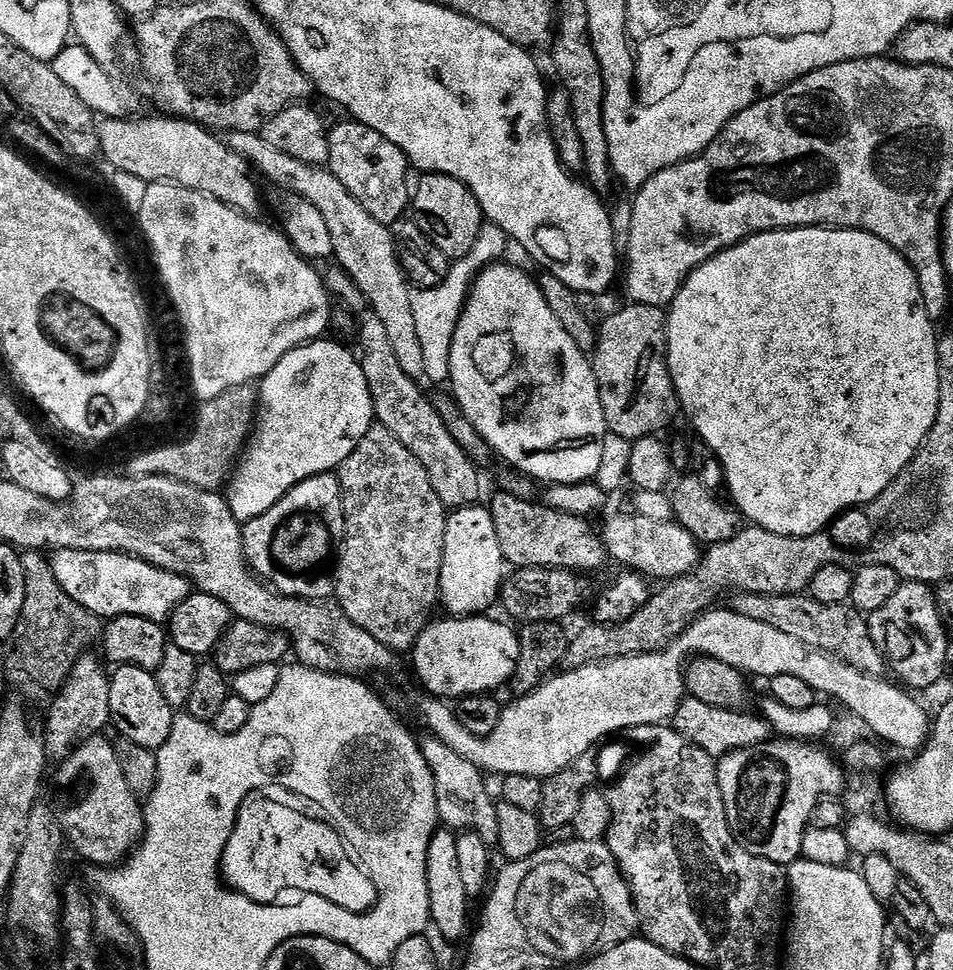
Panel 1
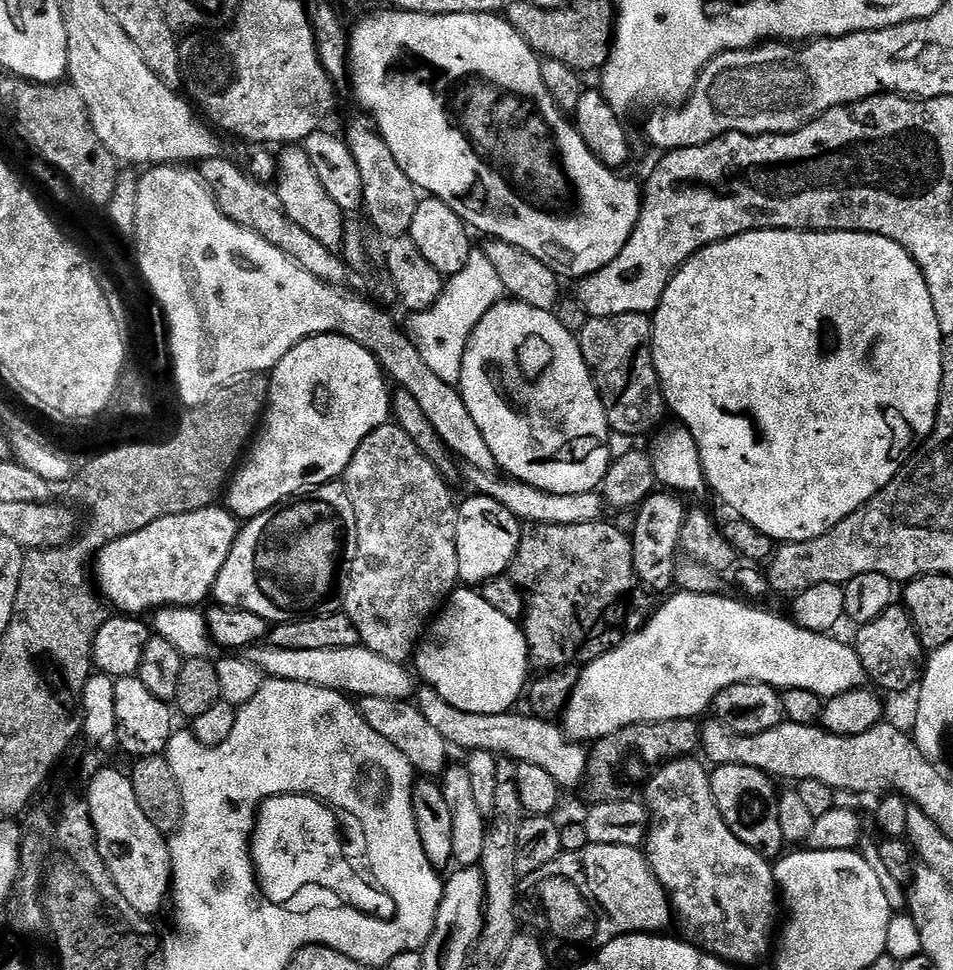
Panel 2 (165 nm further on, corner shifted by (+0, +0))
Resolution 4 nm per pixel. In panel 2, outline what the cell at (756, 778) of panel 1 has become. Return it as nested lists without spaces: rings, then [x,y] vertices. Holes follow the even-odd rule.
[[[722,764],[713,767],[712,793],[714,802],[733,834],[746,846],[750,846],[759,856],[776,858],[785,851],[782,838],[782,822],[778,822],[778,788],[773,777],[762,770],[754,770],[750,766],[734,766]]]

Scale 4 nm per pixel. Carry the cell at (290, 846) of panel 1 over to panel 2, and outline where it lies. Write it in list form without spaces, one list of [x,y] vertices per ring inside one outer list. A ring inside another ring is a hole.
[[[277,796],[266,805],[268,816],[276,824],[257,823],[252,831],[252,863],[256,866],[256,878],[264,897],[282,901],[293,892],[308,885],[320,885],[339,892],[354,905],[360,905],[377,916],[391,916],[394,900],[373,883],[364,879],[359,871],[352,869],[344,857],[340,845],[340,832],[336,829],[337,813],[323,800],[314,796]]]

